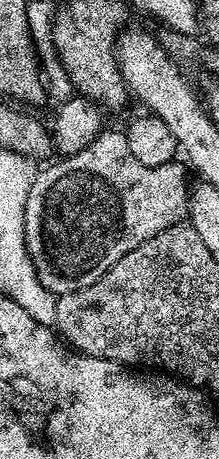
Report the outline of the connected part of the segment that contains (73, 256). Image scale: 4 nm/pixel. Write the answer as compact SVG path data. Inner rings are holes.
M104 129L81 152L68 154L58 160L60 162L53 163L48 170L40 169L36 173L25 208L25 240L29 253L55 250L53 293L56 296L93 284L105 276L105 272L109 272L109 268L113 268L121 256L133 252L133 248L145 244L145 240L157 236L157 232L182 223L188 213L188 167L179 160L160 166L141 164L141 160L129 152L127 136L122 129Z

